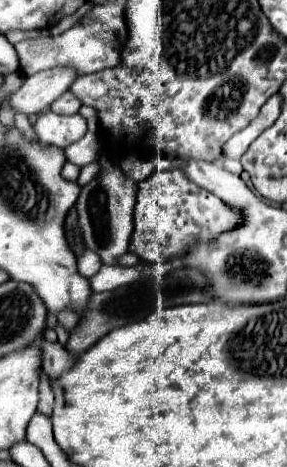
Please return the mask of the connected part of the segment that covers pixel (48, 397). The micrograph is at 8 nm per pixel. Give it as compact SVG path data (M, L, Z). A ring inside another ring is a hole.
M42 373L42 383L40 383L40 401L38 401L38 409L36 413L42 413L46 417L52 417L52 407L54 407L54 395L50 391L50 383L48 377Z

